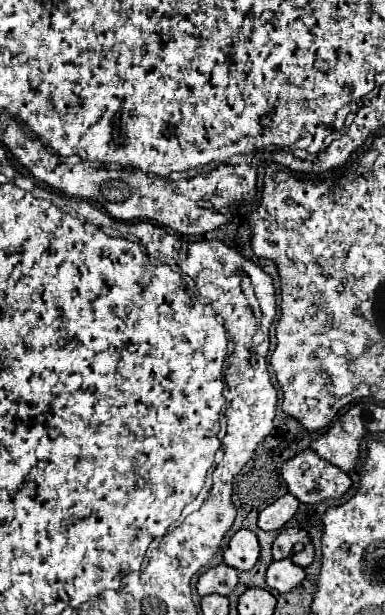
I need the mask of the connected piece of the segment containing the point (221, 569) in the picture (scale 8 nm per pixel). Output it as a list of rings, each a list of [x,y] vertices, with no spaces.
[[[219,564],[199,576],[197,592],[201,596],[207,596],[207,594],[229,596],[235,590],[237,582],[239,582],[239,572],[227,564]]]

